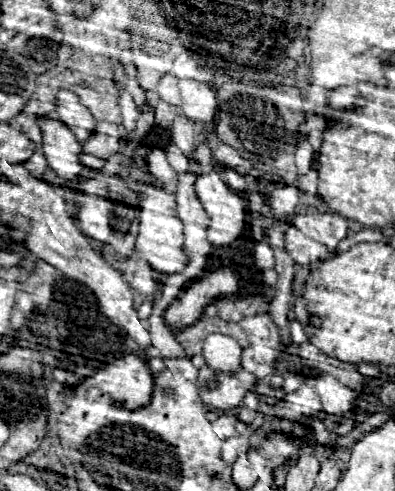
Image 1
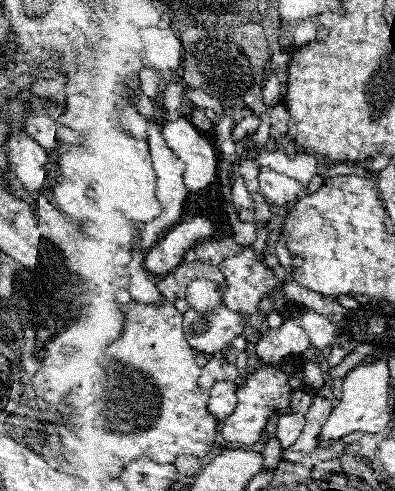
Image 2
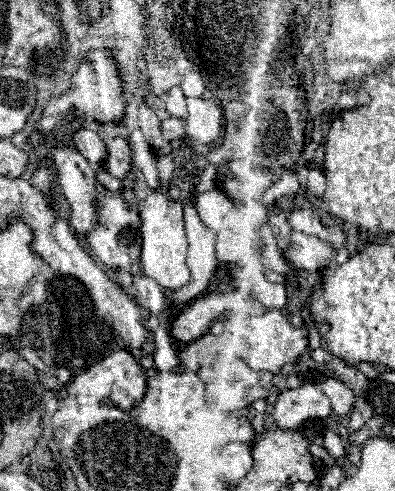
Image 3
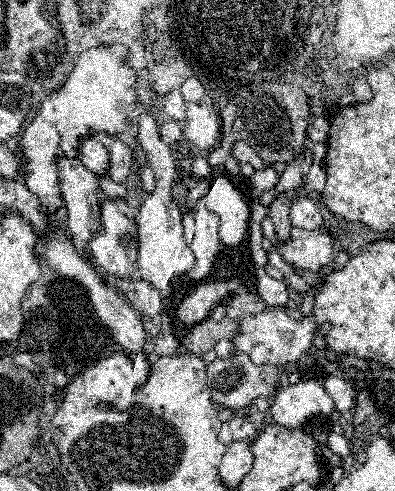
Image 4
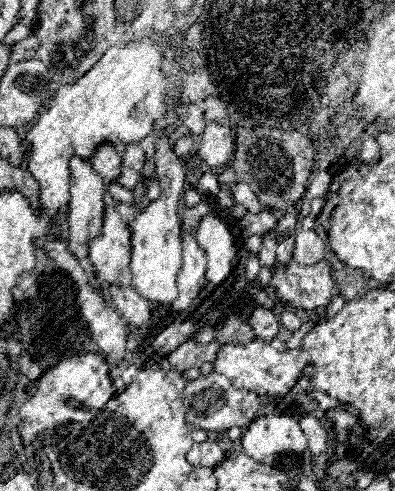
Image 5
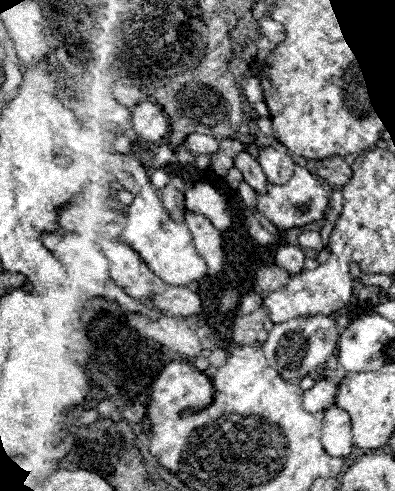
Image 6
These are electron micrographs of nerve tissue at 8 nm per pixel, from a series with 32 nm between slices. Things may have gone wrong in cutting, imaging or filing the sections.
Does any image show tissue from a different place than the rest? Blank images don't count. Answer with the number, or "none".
none

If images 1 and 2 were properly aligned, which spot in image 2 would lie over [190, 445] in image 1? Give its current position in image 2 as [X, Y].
[167, 375]

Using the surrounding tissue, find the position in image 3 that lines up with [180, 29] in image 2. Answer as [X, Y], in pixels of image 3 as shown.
[223, 100]

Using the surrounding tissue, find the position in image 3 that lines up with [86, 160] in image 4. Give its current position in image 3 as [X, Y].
[88, 156]

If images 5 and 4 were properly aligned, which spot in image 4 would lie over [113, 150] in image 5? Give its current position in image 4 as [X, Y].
[102, 149]

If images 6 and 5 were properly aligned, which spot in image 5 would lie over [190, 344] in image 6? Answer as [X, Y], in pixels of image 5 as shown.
[116, 350]

